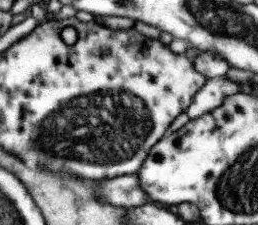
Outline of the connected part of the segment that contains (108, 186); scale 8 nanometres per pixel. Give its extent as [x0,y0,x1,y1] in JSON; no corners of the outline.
[100,175,148,208]

